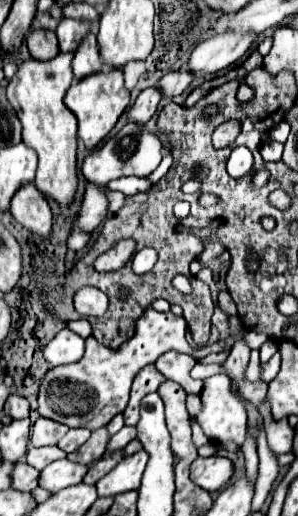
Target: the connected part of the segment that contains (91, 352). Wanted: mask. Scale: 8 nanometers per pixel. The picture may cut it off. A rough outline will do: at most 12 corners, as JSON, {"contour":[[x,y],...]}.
{"contour":[[149,308],[117,350],[85,340],[51,368],[39,416],[91,432],[127,408],[167,350],[193,350],[183,316]]}

